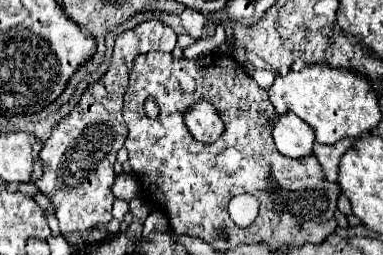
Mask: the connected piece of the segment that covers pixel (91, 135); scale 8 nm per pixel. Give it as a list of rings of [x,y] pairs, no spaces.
[[[154,19],[118,35],[112,53],[112,65],[106,75],[98,83],[88,87],[76,109],[54,127],[52,135],[44,143],[40,151],[40,159],[44,161],[44,175],[34,181],[34,185],[52,201],[63,235],[110,223],[112,203],[116,199],[112,195],[112,185],[116,179],[114,163],[116,153],[124,147],[124,139],[128,133],[122,119],[122,97],[128,87],[128,73],[138,55],[146,55],[150,51],[170,53],[176,45],[176,39],[176,33],[168,25]]]

